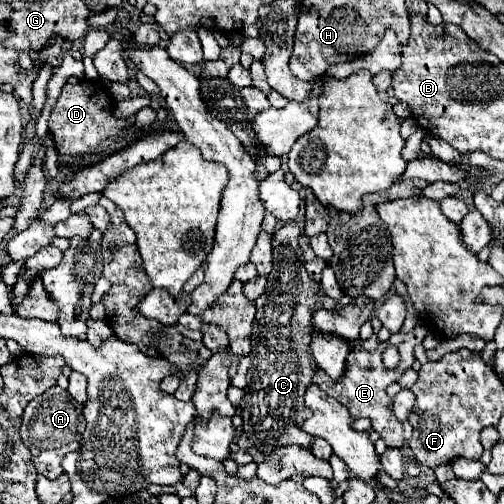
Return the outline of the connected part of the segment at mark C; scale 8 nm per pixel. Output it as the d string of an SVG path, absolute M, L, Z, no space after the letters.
M282 222L272 236L274 266L268 274L266 290L256 300L256 318L252 328L252 352L248 368L248 384L244 388L242 406L242 430L260 452L274 452L280 446L298 444L310 448L314 436L304 432L298 424L310 418L310 410L304 404L304 394L316 374L314 356L310 352L310 320L318 308L320 282L312 280L306 272L302 248L298 246L300 228L296 222Z

